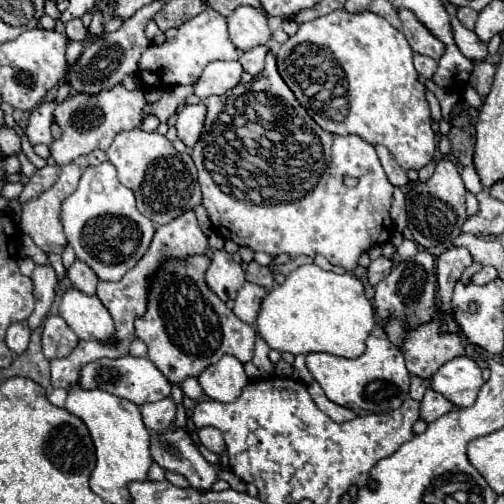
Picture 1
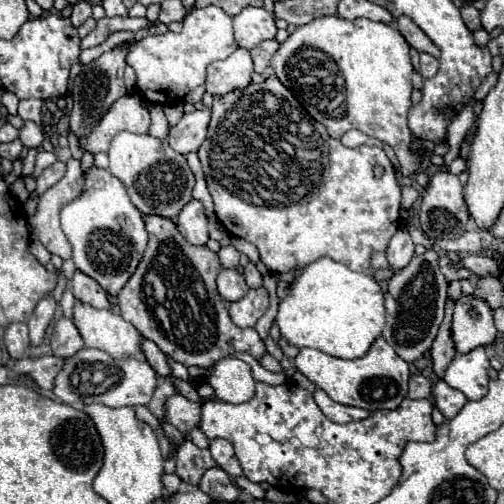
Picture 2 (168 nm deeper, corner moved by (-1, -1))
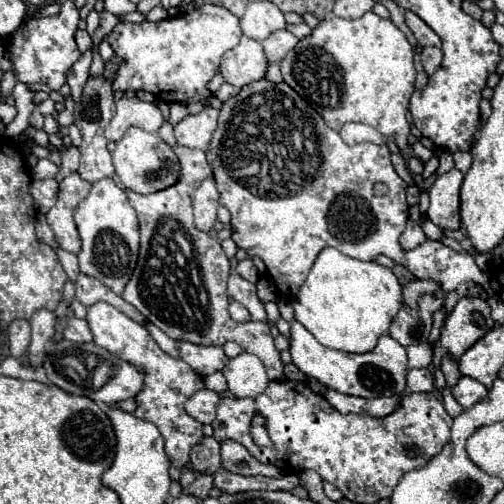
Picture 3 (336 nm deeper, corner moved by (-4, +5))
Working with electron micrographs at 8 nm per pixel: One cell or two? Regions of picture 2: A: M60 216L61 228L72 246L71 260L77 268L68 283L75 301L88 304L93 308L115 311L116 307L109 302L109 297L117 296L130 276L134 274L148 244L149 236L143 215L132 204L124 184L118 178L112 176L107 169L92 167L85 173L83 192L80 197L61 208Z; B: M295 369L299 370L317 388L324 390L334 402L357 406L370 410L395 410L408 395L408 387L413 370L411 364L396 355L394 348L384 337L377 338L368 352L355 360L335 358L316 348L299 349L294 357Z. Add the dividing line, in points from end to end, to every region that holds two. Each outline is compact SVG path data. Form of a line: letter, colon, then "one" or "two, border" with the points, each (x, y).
A: two, border (76, 269), (89, 275), (109, 296)
B: one

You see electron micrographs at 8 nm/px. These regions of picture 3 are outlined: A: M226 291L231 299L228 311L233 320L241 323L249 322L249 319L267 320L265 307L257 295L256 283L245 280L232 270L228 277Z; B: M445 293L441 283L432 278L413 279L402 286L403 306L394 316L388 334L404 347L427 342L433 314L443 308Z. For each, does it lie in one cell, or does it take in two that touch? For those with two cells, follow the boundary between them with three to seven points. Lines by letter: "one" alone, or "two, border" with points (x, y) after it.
A: two, border (231, 300), (238, 301), (248, 311), (250, 319)
B: one

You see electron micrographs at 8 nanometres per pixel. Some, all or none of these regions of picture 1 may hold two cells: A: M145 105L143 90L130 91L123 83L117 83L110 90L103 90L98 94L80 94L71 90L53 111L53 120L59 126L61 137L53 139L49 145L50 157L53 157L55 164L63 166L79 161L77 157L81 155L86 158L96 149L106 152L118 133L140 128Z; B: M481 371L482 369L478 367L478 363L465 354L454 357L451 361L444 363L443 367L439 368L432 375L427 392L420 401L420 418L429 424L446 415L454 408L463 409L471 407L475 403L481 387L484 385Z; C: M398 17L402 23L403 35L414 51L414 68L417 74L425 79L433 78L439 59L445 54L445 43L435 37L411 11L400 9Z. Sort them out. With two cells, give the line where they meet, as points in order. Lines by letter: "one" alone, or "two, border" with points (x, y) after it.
A: one
B: two, border (428, 387), (441, 394), (454, 407)
C: two, border (414, 54), (424, 54), (438, 61)

